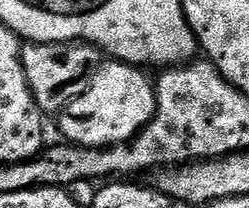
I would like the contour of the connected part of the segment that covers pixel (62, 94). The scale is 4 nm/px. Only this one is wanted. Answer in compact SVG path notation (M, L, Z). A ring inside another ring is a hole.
M30 41L21 44L20 62L26 71L28 90L34 95L38 107L45 114L59 114L67 109L90 83L94 83L94 75L105 64L106 57L94 45L83 41L59 41L58 43L38 43Z

